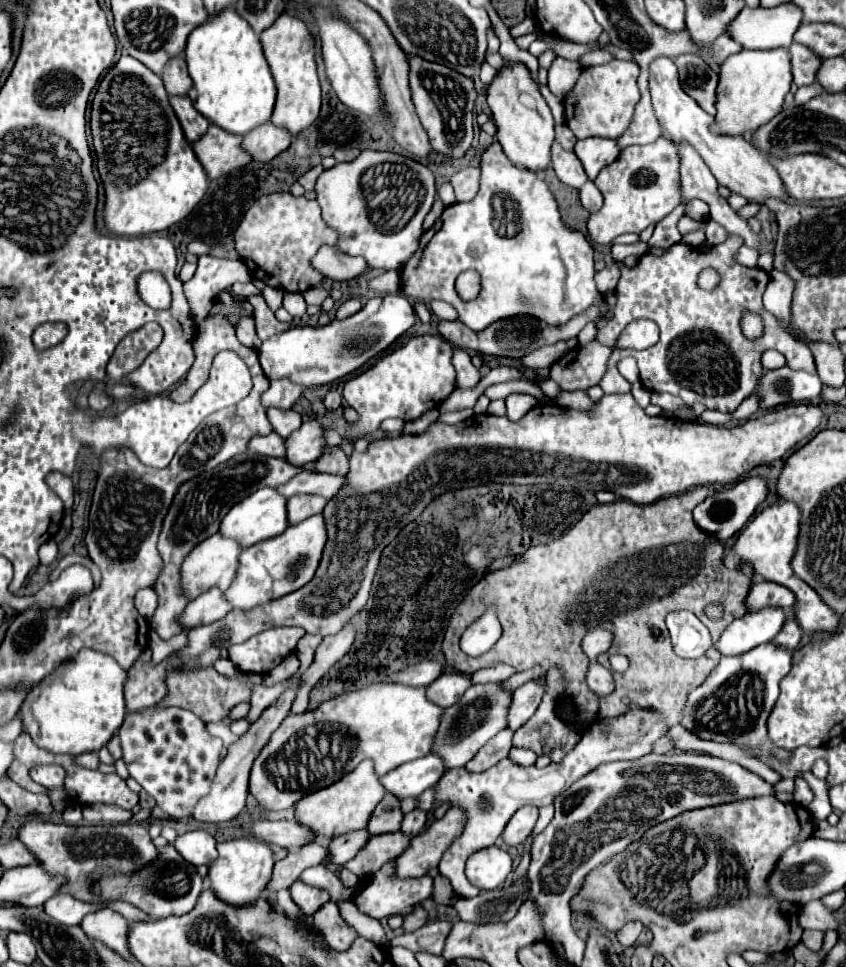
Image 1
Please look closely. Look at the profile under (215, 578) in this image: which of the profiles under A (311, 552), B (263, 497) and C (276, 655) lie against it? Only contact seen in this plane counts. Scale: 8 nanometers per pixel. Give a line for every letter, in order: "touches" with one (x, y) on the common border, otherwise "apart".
A: touches (235, 572)
B: touches (230, 538)
C: apart

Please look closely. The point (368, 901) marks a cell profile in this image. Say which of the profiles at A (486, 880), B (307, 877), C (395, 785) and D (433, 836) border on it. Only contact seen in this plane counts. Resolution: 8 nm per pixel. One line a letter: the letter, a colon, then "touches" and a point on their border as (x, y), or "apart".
A: apart
B: touches (360, 891)
C: apart
D: touches (404, 878)

